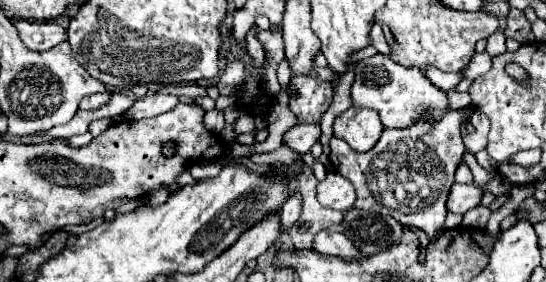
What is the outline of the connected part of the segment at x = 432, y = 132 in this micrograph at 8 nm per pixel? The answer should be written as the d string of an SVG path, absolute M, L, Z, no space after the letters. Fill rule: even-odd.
M451 110L445 120L437 124L415 124L399 130L383 130L381 140L369 152L355 152L347 142L331 138L331 166L341 176L349 178L357 192L357 208L381 212L401 220L405 226L417 226L427 232L433 242L441 230L445 230L445 202L449 188L453 186L453 174L461 164L465 146L461 140L461 124L471 116L469 112ZM411 170L417 172L417 180L411 182Z

